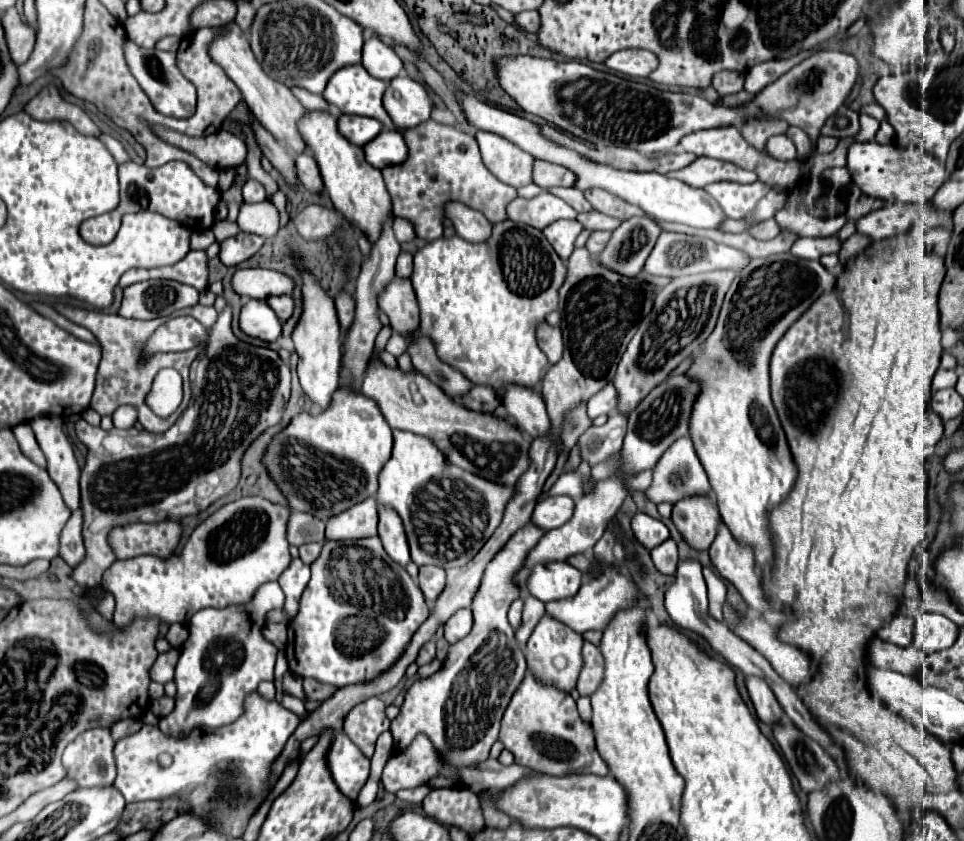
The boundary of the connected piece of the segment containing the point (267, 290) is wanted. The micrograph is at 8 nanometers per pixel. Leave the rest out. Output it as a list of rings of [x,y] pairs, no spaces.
[[[261,268],[237,270],[231,278],[231,286],[235,294],[243,298],[255,298],[255,300],[267,300],[269,296],[293,292],[293,280],[289,276],[279,274],[275,270],[261,270]]]

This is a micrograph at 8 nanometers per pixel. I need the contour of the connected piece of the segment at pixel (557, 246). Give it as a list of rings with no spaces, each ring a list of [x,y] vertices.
[[[557,220],[551,226],[547,226],[543,230],[543,234],[549,240],[549,244],[553,246],[553,250],[559,254],[559,258],[565,262],[571,256],[575,238],[579,236],[581,230],[583,228],[577,220]]]

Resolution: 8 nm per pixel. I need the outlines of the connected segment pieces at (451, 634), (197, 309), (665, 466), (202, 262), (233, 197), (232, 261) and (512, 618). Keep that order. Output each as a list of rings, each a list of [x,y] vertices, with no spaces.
[[[461,608],[457,610],[447,622],[445,622],[445,640],[449,644],[455,644],[457,640],[461,640],[463,636],[467,636],[471,632],[473,626],[473,616],[469,608]]]
[[[197,304],[197,306],[193,306],[193,308],[185,308],[185,310],[181,310],[179,314],[193,316],[193,318],[199,320],[205,328],[211,328],[211,326],[215,324],[215,320],[217,320],[215,308],[213,308],[213,306],[201,306],[201,304]]]
[[[683,436],[679,440],[675,440],[665,452],[663,456],[659,458],[659,462],[655,464],[653,468],[653,482],[651,486],[645,490],[645,496],[653,502],[653,504],[671,504],[675,506],[679,500],[685,500],[689,496],[713,496],[711,492],[711,484],[709,484],[709,478],[697,458],[697,452],[693,448],[693,442]]]
[[[193,250],[173,266],[153,270],[129,270],[125,272],[125,276],[121,276],[119,286],[127,288],[145,280],[177,280],[203,292],[207,288],[207,254]]]
[[[233,184],[227,192],[223,192],[223,200],[229,204],[229,214],[227,214],[227,218],[229,218],[229,220],[235,220],[235,218],[237,218],[239,204],[243,202],[243,198],[241,198],[241,188]]]
[[[239,232],[237,236],[221,242],[219,260],[221,260],[225,266],[237,266],[237,264],[241,264],[243,260],[251,258],[261,246],[263,246],[263,238],[261,238],[261,236],[253,236],[253,234]]]
[[[517,598],[517,600],[511,604],[511,608],[509,608],[509,624],[511,624],[513,628],[519,628],[519,626],[521,626],[521,610],[523,610],[523,600]]]

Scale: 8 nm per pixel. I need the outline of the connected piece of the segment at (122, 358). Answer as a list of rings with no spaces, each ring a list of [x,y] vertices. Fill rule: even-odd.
[[[51,304],[59,314],[63,314],[65,318],[69,318],[71,322],[91,330],[95,334],[95,338],[101,342],[103,346],[103,358],[101,358],[101,364],[99,364],[99,372],[97,372],[97,384],[95,384],[95,392],[93,392],[93,398],[91,398],[91,404],[89,408],[93,408],[95,412],[99,412],[101,416],[111,416],[115,412],[117,406],[123,406],[123,404],[133,404],[139,408],[139,422],[145,430],[149,432],[155,432],[155,434],[161,434],[165,430],[169,430],[175,420],[179,418],[179,414],[187,408],[189,404],[189,398],[191,398],[191,390],[189,390],[189,366],[195,358],[191,360],[147,360],[139,362],[139,354],[141,354],[141,348],[145,344],[145,340],[149,340],[149,336],[157,330],[157,326],[163,324],[161,318],[155,318],[155,320],[125,320],[117,314],[105,314],[105,312],[97,312],[97,310],[85,310],[85,308],[75,308],[71,304]],[[161,368],[175,368],[181,376],[183,376],[183,402],[179,406],[179,410],[169,416],[169,418],[159,418],[155,416],[147,406],[145,406],[145,396],[149,394],[151,390],[151,382],[155,378],[155,374],[161,370]]]

